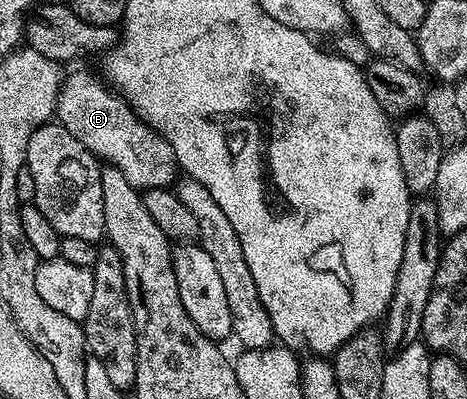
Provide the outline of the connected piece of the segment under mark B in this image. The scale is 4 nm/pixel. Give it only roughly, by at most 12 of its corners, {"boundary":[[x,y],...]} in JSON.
{"boundary":[[64,75],[55,116],[133,187],[174,185],[173,146],[106,83]]}

